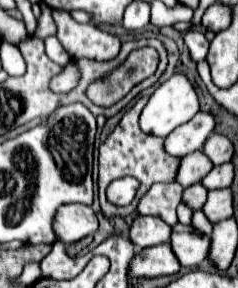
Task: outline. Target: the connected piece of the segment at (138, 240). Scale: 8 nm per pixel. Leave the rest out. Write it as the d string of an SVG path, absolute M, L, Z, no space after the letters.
M137 216L131 224L131 242L139 250L169 242L169 238L171 238L171 226L161 222L161 218Z

